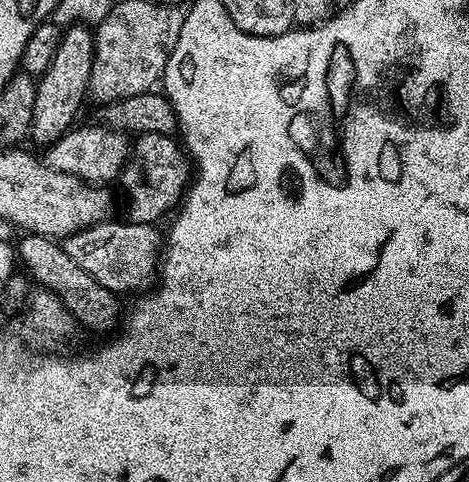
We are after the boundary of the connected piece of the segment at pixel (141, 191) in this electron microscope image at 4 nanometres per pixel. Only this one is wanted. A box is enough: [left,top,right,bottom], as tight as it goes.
[121,133,192,224]

